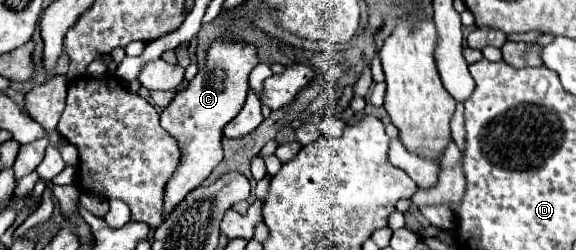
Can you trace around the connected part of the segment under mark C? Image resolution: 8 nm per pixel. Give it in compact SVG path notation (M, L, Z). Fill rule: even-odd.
M216 39L206 53L206 67L202 67L188 87L178 91L174 101L162 111L160 125L176 137L180 147L180 163L164 189L164 217L168 217L174 207L222 161L222 129L240 113L250 89L248 75L258 63L256 45Z

